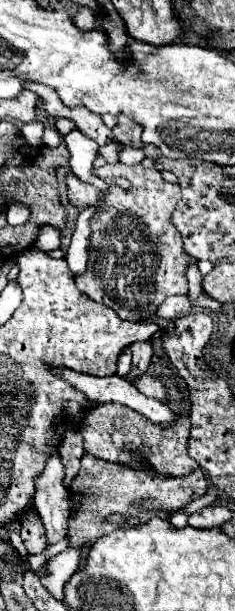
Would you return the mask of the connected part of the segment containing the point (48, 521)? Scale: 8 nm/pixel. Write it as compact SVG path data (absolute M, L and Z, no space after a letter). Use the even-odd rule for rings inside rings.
M54 448L46 460L44 470L34 482L34 506L44 522L48 544L56 544L66 536L70 518L70 492L62 484L64 464L58 448Z

